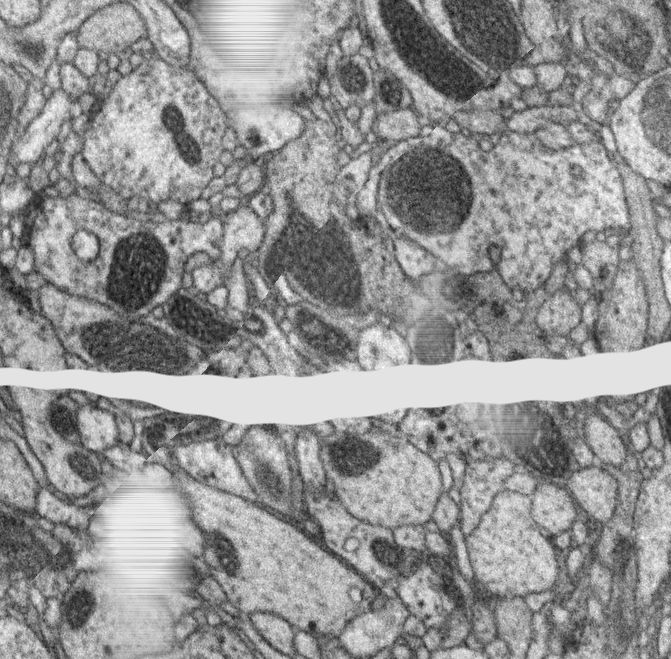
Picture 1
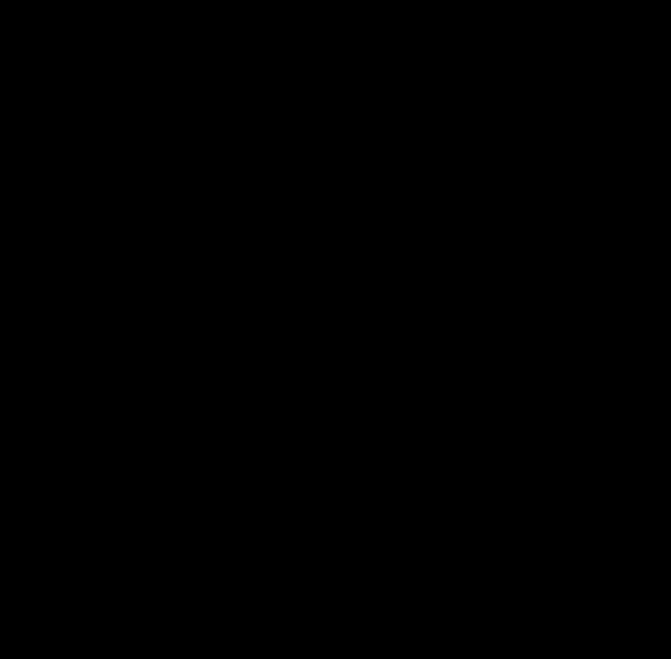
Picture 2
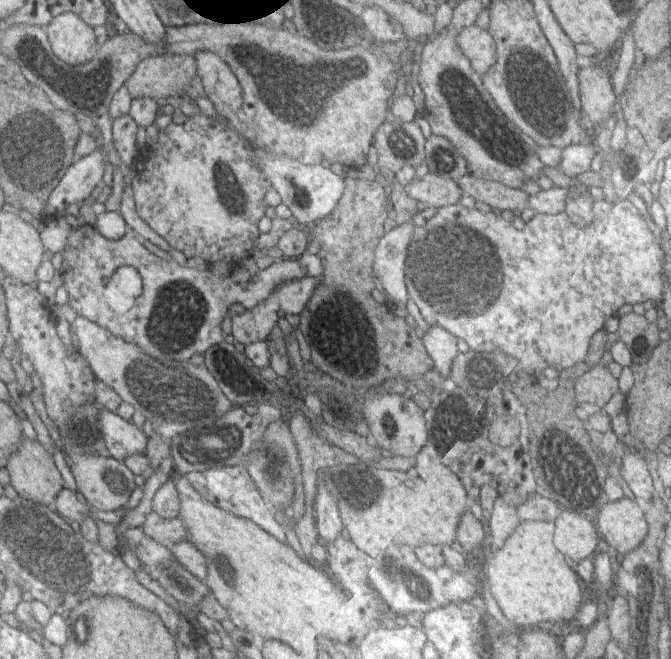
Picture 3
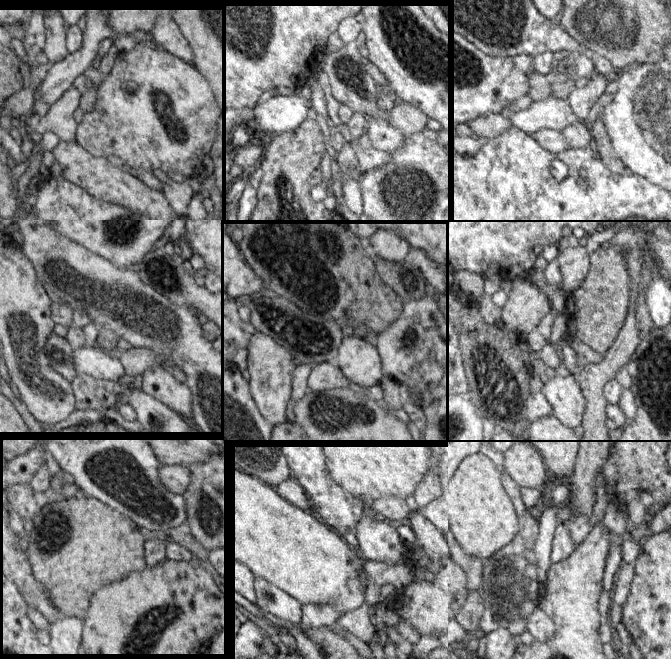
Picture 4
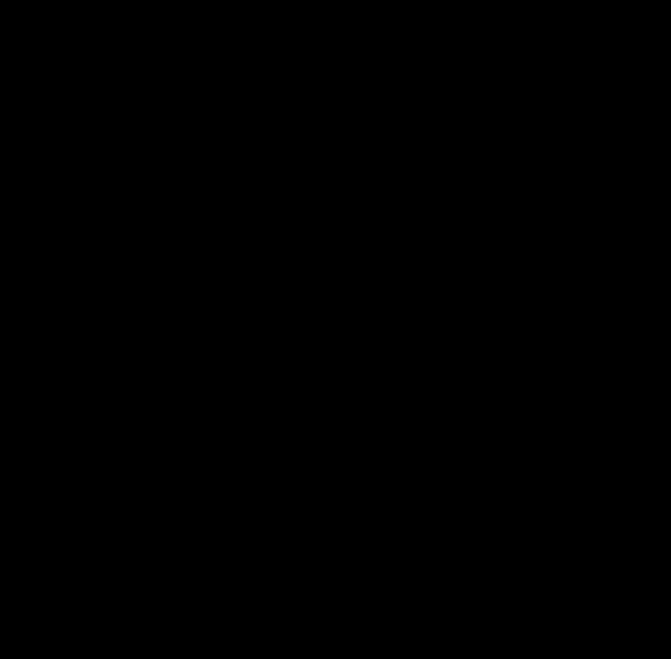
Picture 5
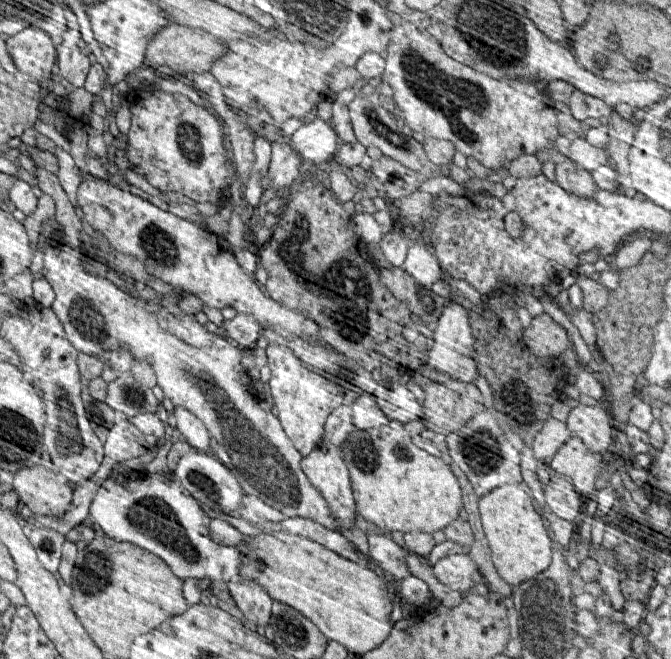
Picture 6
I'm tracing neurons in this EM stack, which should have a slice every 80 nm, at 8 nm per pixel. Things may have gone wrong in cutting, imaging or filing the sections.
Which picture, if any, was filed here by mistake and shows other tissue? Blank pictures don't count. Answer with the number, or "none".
none

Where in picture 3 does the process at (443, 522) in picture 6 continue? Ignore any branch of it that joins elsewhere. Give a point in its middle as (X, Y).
(394, 515)

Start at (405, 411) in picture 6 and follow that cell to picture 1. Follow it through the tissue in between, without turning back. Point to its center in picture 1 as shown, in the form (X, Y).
(383, 352)

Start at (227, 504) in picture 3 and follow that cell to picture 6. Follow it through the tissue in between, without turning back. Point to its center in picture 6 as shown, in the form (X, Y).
(193, 430)

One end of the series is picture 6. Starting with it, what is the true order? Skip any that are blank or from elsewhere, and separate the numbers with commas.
6, 4, 1, 3

